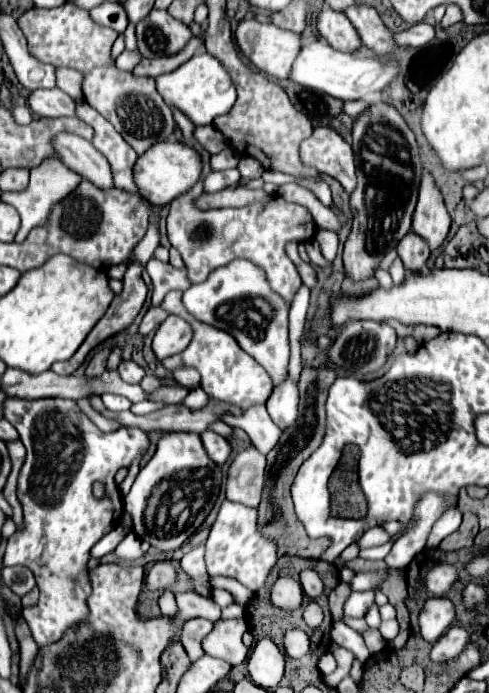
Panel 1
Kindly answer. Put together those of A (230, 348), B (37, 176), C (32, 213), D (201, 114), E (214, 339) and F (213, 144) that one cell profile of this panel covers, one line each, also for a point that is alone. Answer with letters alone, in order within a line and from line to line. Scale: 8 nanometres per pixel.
A E
B C
D
F

